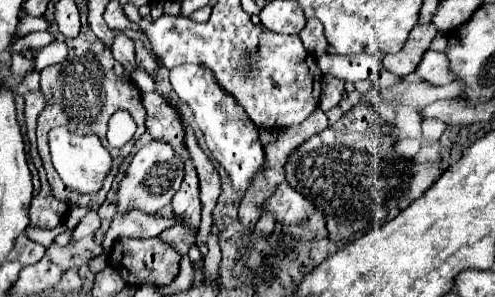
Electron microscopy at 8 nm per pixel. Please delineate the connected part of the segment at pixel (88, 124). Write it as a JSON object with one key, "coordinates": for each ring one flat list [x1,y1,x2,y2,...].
{"coordinates":[[84,18,82,22,82,34,76,38,76,40,64,40,66,46,68,46,68,58,62,62,62,64,52,64,48,68,44,68,40,72,40,90,42,94,46,96,46,108,42,110,42,114,38,116,38,128,36,128,36,136,38,136,38,152,40,152,40,158,44,162,44,168,48,172,48,182,50,182,50,188,56,196,56,200,66,200,66,204,72,206,86,206,86,208,98,208,108,190,110,190,110,184,114,180,114,174,118,172,118,166,122,164,122,160,130,154,132,146,126,146,126,148,108,148,110,154,112,154,112,170,110,170,110,176,106,176,104,184,102,184,102,190,96,192,94,196,80,196,76,192,70,192,58,172,54,170,52,166,52,160,50,160,50,152,48,152,48,132,54,128,54,126,66,126,70,132,74,134,98,134,102,142,106,142,106,124,110,120,110,116,116,112,116,110,128,110,136,124,138,124,138,132,136,132,136,140,140,138,142,132,146,132,146,110,142,108,142,102,138,100,138,92,132,92,132,86,130,84,124,84,122,82,122,66,114,60,110,48,106,48,94,34,90,34,90,26]]}

